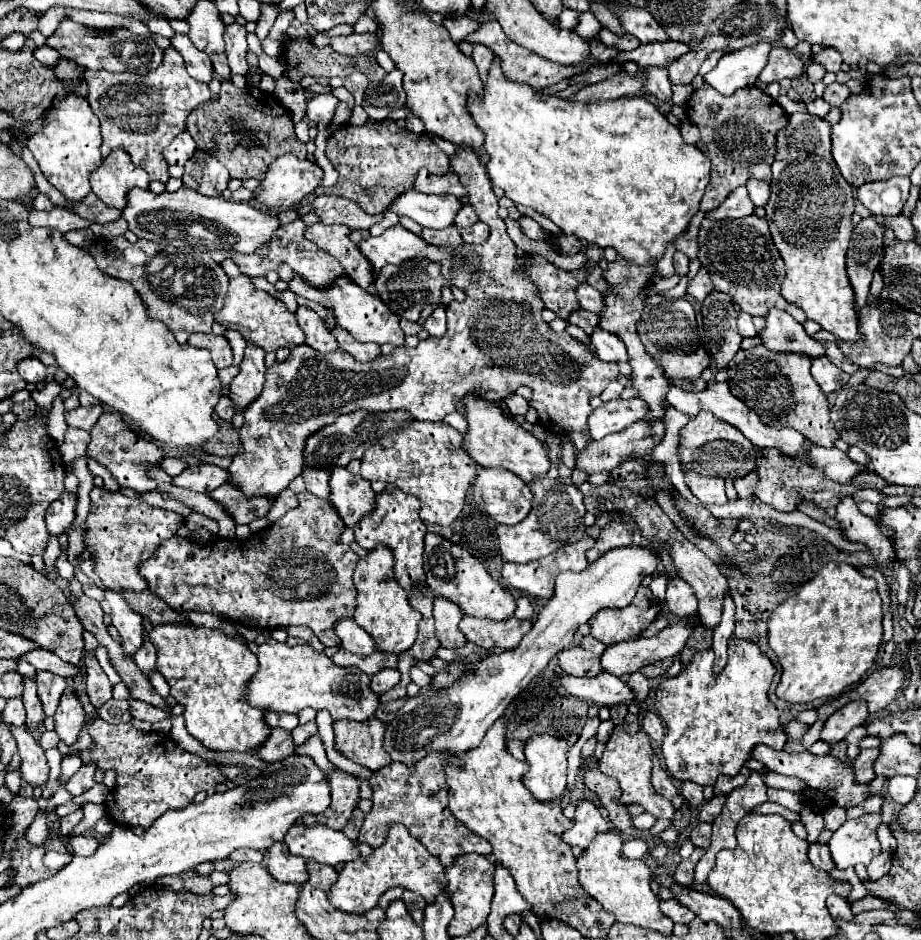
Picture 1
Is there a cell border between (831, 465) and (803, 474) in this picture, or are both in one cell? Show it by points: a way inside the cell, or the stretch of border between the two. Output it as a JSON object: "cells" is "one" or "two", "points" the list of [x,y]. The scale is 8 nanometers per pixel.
{"cells":"two","points":[[807,462],[811,466],[821,469],[827,478],[840,482],[842,485],[852,483],[867,466]]}

